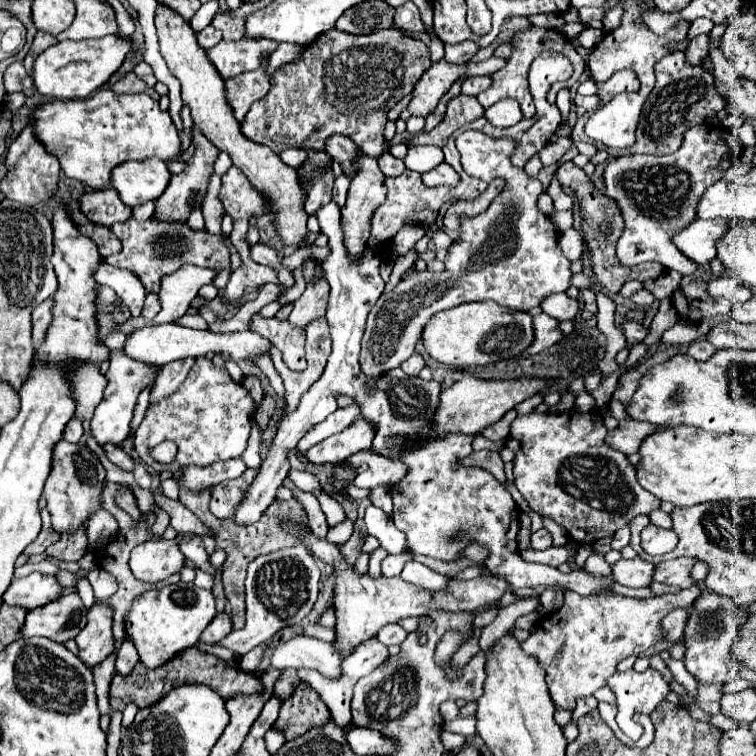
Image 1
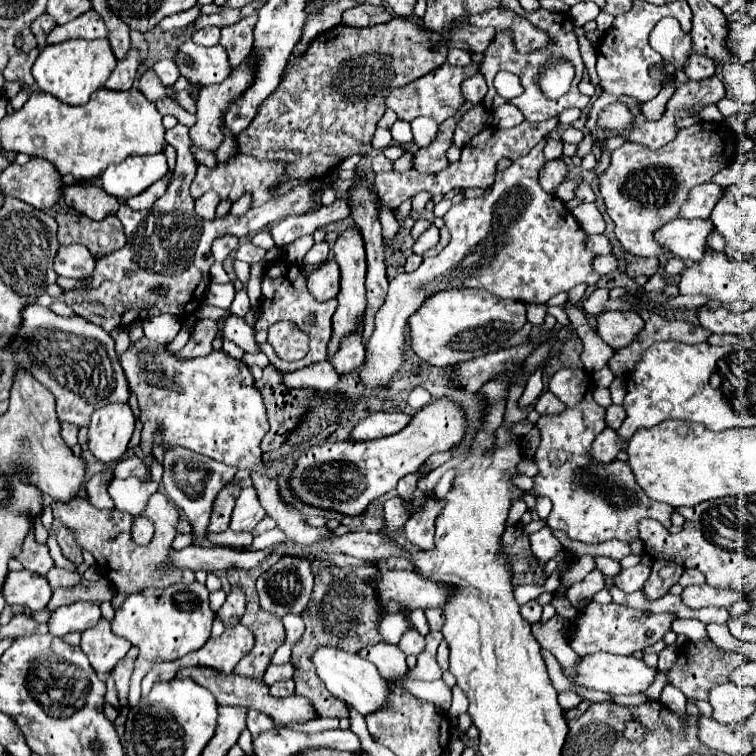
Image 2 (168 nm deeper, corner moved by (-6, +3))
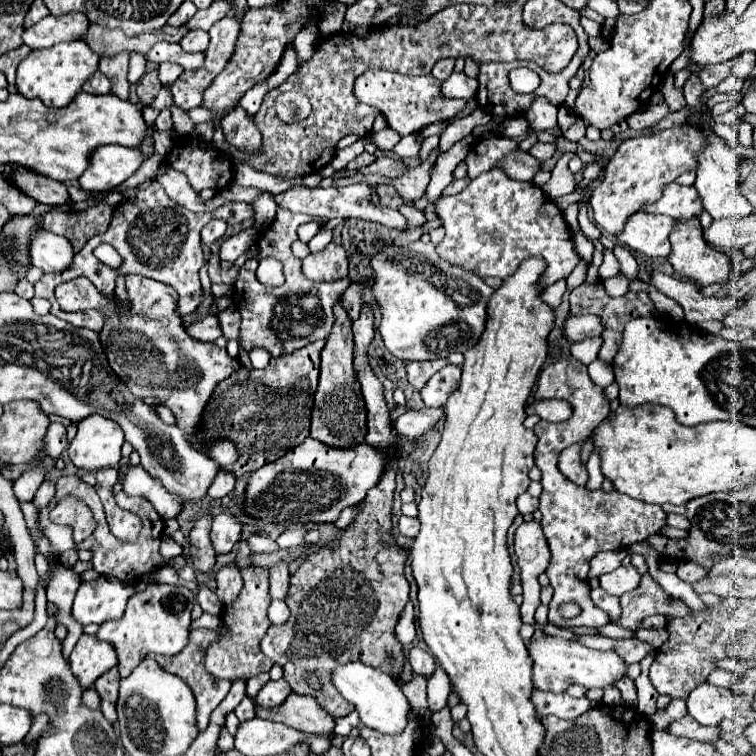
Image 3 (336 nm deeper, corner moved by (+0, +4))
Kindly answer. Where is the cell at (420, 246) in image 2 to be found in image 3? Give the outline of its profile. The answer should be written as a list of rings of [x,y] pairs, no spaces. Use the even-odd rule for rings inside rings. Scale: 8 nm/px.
[[[403,203],[403,205],[399,207],[399,211],[401,211],[401,213],[407,217],[407,221],[409,221],[409,229],[421,227],[421,225],[425,223],[425,215],[423,215],[423,211],[415,209],[413,205],[407,205],[407,203]]]

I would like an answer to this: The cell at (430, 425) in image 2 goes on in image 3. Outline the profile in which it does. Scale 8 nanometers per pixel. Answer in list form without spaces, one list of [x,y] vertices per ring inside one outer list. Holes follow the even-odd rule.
[[[307,437],[301,445],[289,449],[277,461],[267,463],[265,467],[261,467],[249,475],[243,511],[245,511],[245,515],[249,515],[257,521],[277,523],[277,525],[285,525],[285,523],[333,523],[339,517],[341,509],[353,507],[355,503],[359,503],[359,499],[363,499],[367,495],[367,491],[371,487],[377,485],[377,479],[381,477],[385,463],[387,463],[385,455],[379,451],[373,451],[367,443],[361,443],[353,449],[343,451],[343,449],[327,447],[321,441]]]

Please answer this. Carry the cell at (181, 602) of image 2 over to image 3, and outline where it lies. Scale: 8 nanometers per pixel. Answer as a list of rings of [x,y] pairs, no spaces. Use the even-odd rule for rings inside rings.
[[[149,585],[145,591],[135,593],[129,599],[127,611],[121,619],[99,625],[99,631],[95,637],[113,645],[113,649],[117,651],[117,659],[119,659],[117,663],[119,675],[127,677],[129,671],[133,671],[137,663],[145,659],[149,653],[175,655],[187,645],[189,631],[191,631],[193,603],[195,603],[195,597],[187,587]]]

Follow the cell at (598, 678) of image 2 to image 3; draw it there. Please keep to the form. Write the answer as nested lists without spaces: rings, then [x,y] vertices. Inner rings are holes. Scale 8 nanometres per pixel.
[[[541,635],[537,639],[529,639],[527,651],[529,651],[529,657],[533,659],[533,677],[531,677],[533,687],[539,691],[563,693],[573,683],[583,685],[587,689],[593,689],[593,687],[605,689],[609,685],[615,685],[615,681],[623,677],[627,671],[623,659],[615,651],[595,651],[577,641],[567,641],[561,637]]]

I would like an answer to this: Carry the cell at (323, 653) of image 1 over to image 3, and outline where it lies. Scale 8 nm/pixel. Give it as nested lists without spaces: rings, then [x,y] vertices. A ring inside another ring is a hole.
[[[345,663],[339,665],[333,671],[333,683],[339,689],[339,693],[355,705],[355,709],[359,711],[361,721],[371,727],[377,729],[385,735],[397,735],[405,729],[407,723],[407,713],[411,711],[411,705],[407,701],[407,697],[403,695],[401,687],[383,671],[373,669],[369,665],[363,663]]]

